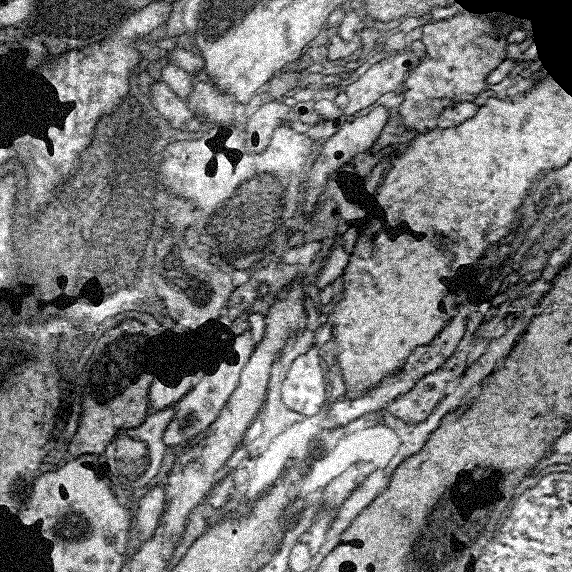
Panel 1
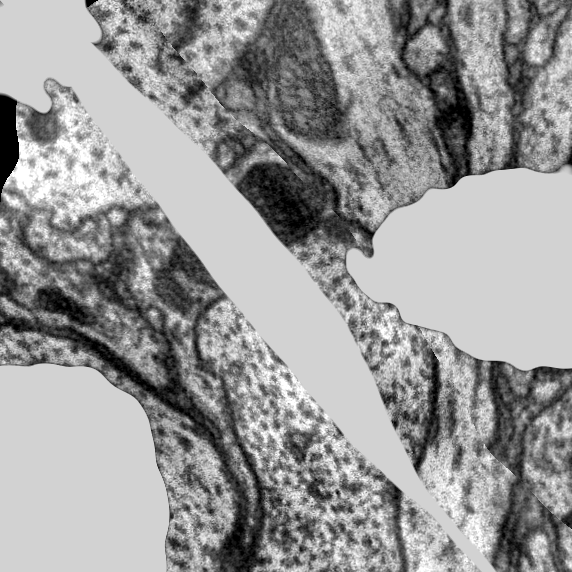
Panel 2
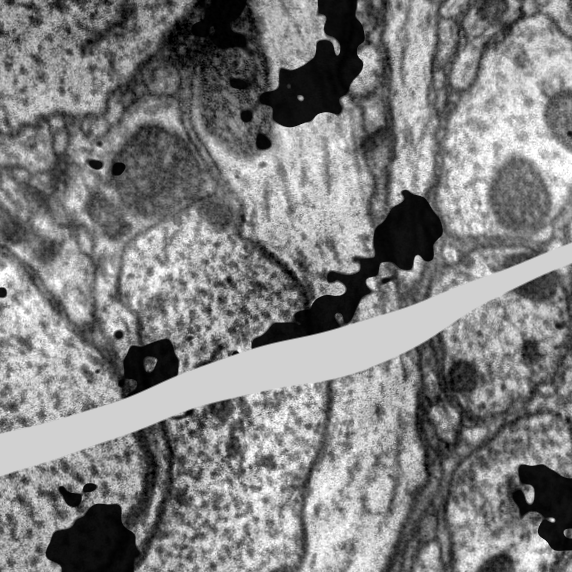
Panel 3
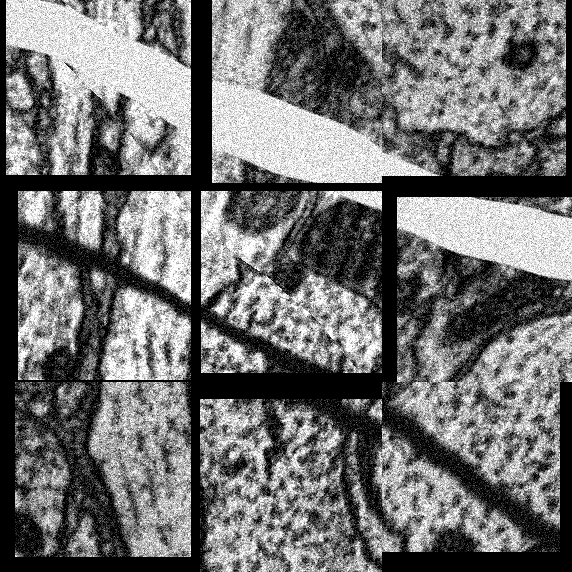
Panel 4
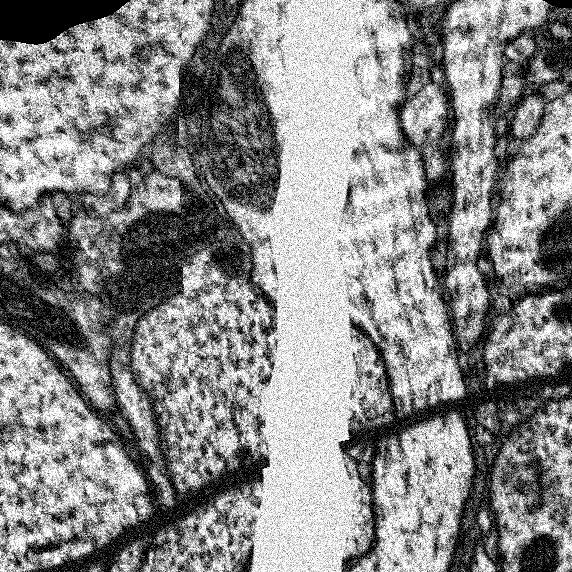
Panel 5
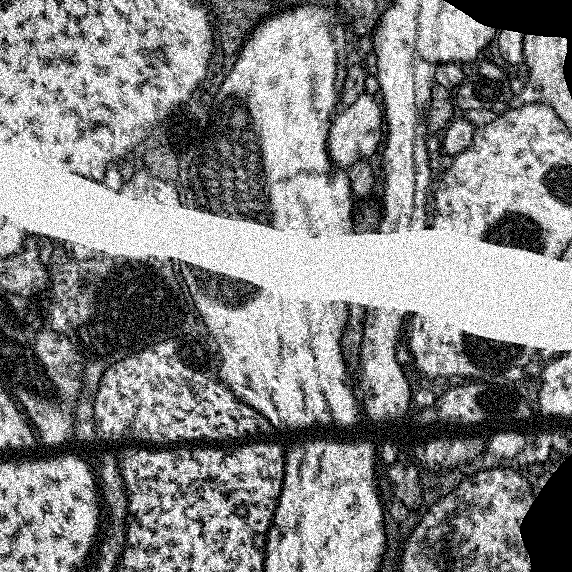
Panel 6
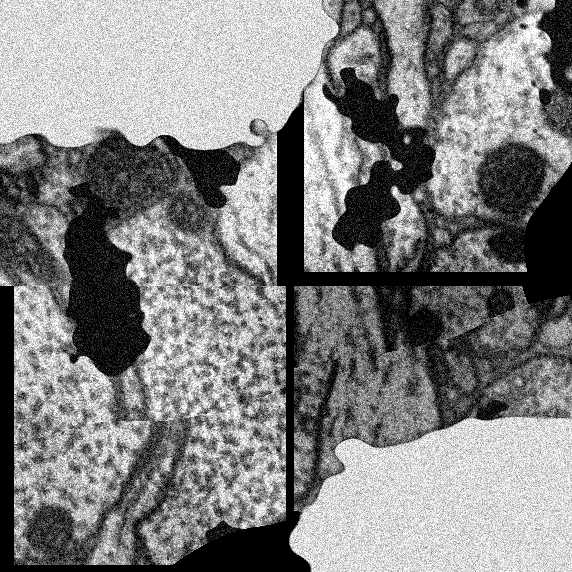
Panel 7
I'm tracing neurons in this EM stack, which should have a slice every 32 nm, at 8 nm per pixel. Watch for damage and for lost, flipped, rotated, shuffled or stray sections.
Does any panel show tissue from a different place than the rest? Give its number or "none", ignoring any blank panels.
1

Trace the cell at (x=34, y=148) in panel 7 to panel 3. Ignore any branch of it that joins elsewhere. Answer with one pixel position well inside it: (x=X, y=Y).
(x=32, y=148)

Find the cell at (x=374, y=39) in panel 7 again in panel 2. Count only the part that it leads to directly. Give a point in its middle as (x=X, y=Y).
(x=426, y=50)

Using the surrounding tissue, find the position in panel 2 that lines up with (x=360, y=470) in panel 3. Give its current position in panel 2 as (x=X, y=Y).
(x=461, y=470)

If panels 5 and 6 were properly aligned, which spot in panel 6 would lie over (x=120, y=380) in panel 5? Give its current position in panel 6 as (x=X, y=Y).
(x=80, y=430)

